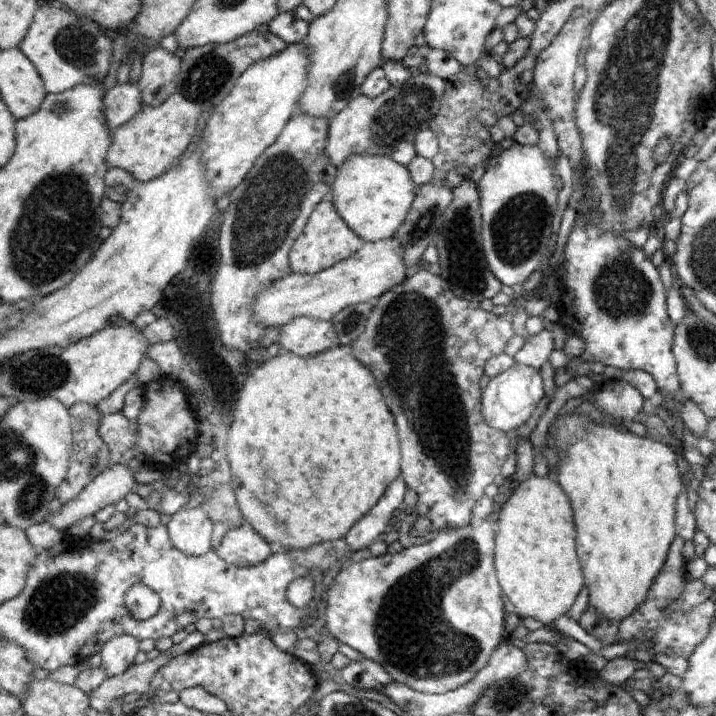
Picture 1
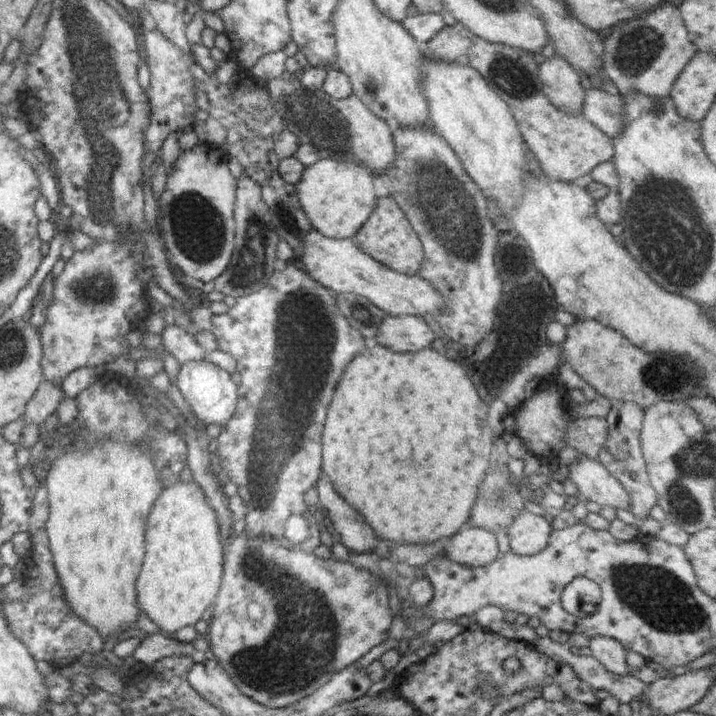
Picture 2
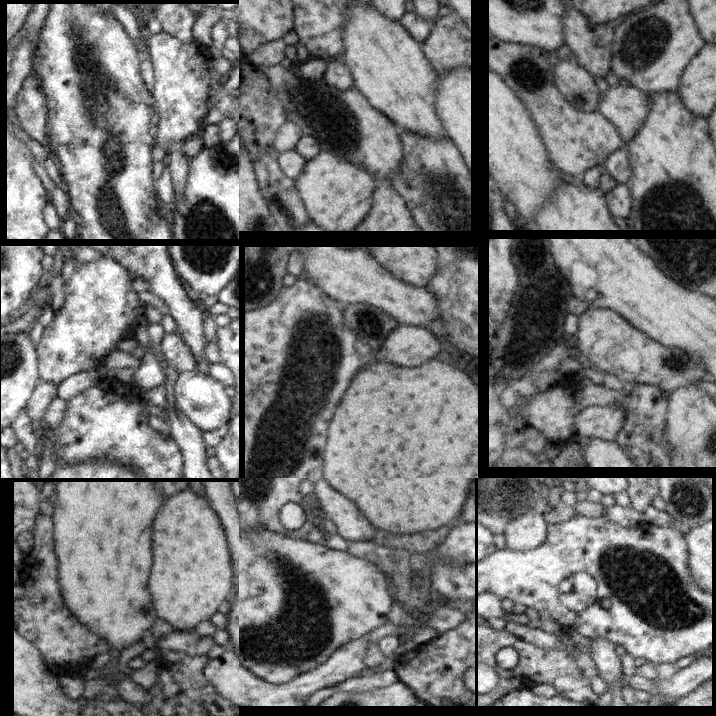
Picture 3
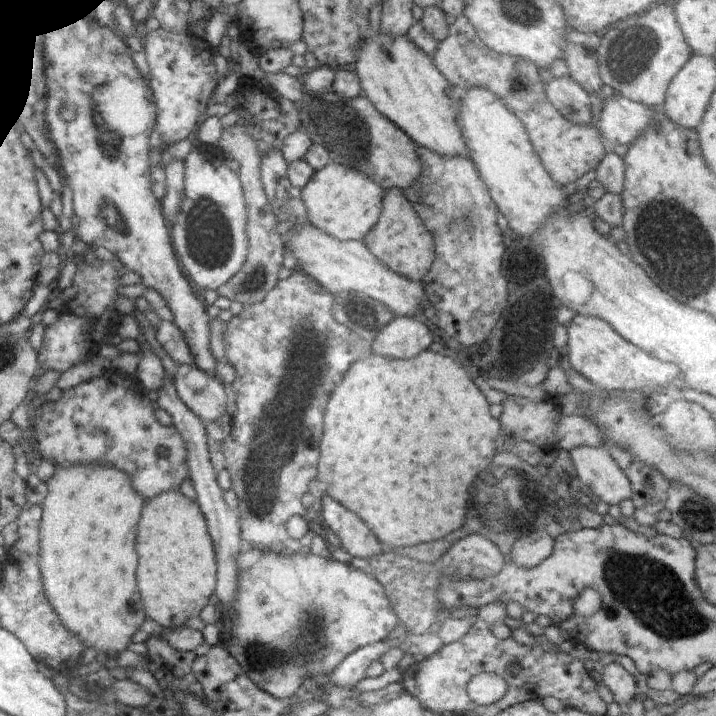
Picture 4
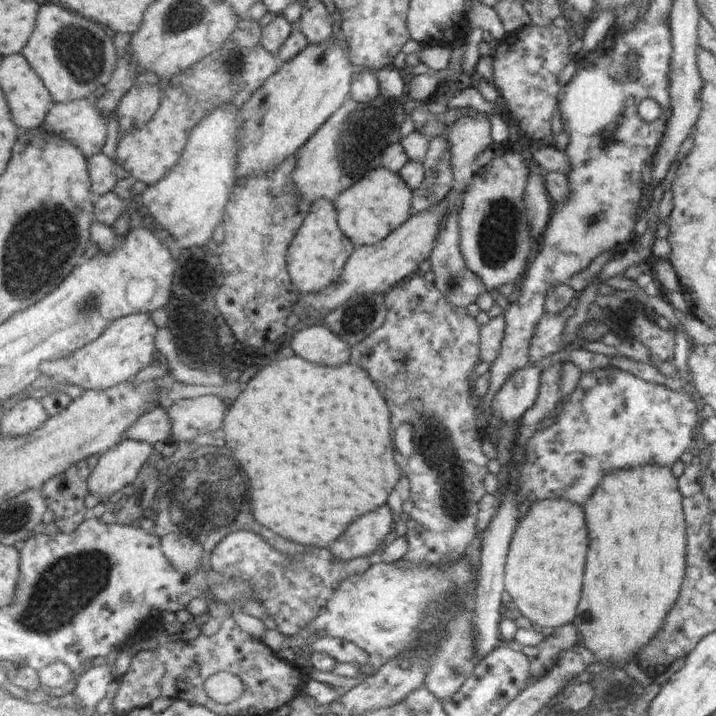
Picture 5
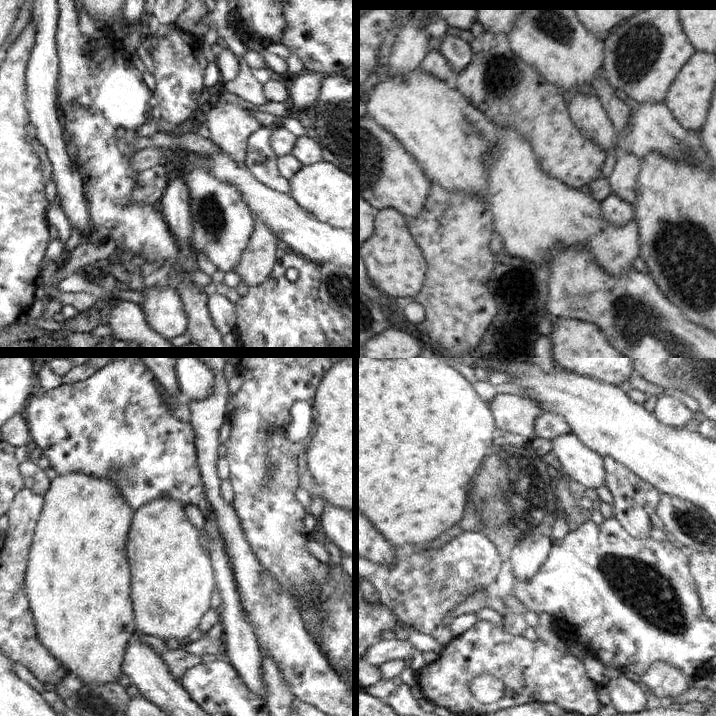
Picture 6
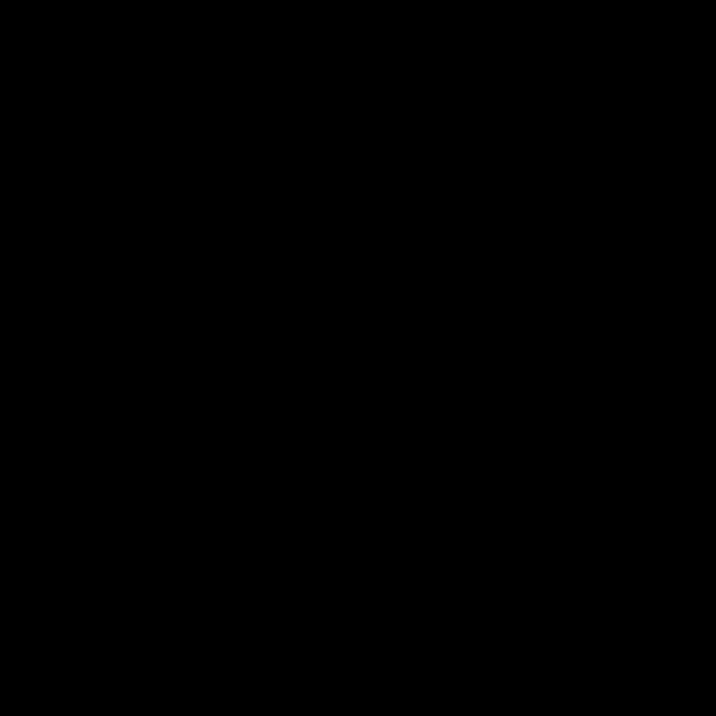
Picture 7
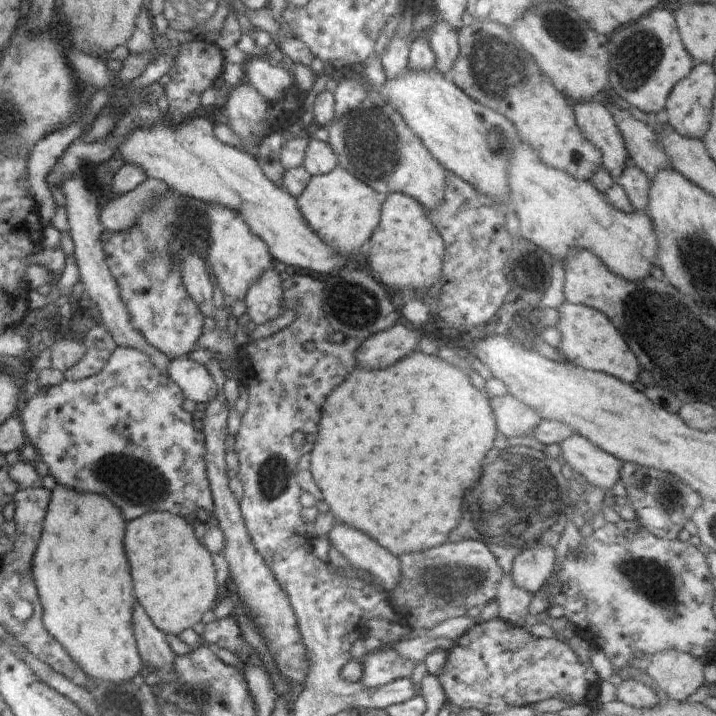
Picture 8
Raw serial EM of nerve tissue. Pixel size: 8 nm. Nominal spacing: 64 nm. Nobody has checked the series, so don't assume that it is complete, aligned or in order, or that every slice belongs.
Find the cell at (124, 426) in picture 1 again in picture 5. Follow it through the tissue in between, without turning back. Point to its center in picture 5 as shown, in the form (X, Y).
(152, 426)

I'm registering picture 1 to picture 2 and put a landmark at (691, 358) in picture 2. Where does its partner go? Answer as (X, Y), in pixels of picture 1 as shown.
(20, 357)

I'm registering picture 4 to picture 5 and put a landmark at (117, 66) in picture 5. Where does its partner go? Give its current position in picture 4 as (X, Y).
(595, 67)

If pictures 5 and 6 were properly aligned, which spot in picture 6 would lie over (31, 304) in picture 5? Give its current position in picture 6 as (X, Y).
(684, 313)

